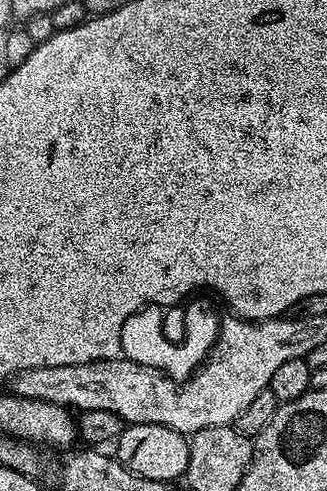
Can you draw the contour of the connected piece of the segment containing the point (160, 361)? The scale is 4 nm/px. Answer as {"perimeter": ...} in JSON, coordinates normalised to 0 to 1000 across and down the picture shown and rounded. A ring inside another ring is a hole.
{"perimeter":[[[609,609],[596,617],[596,654],[572,682],[572,690],[547,703],[511,686],[505,674],[502,627],[483,621],[446,621],[407,635],[379,652],[367,707],[373,725],[428,745],[462,745],[465,752],[505,756],[529,776],[575,776],[636,727],[664,695],[676,642],[633,609]]]}

